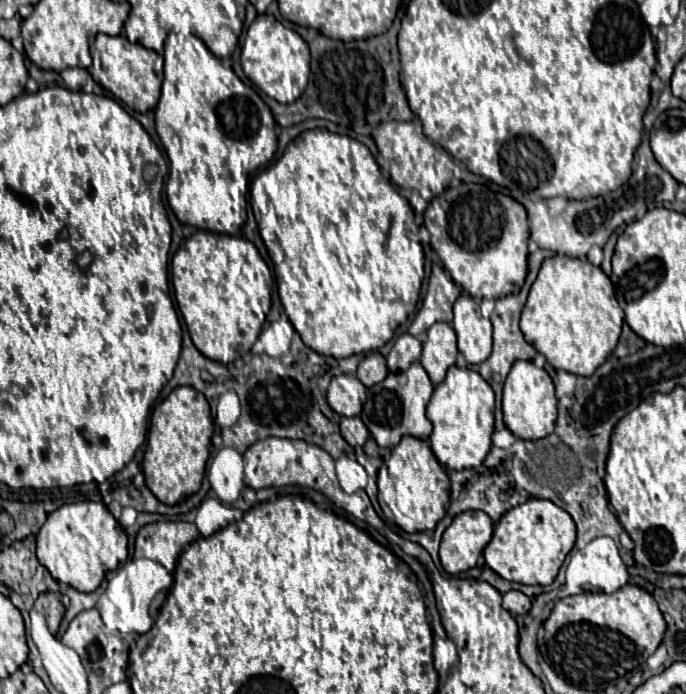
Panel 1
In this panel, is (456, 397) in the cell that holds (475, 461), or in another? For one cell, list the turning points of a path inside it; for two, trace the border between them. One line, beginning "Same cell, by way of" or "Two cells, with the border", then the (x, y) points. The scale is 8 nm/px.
Same cell, by way of (461, 453), (468, 441), (464, 416)

